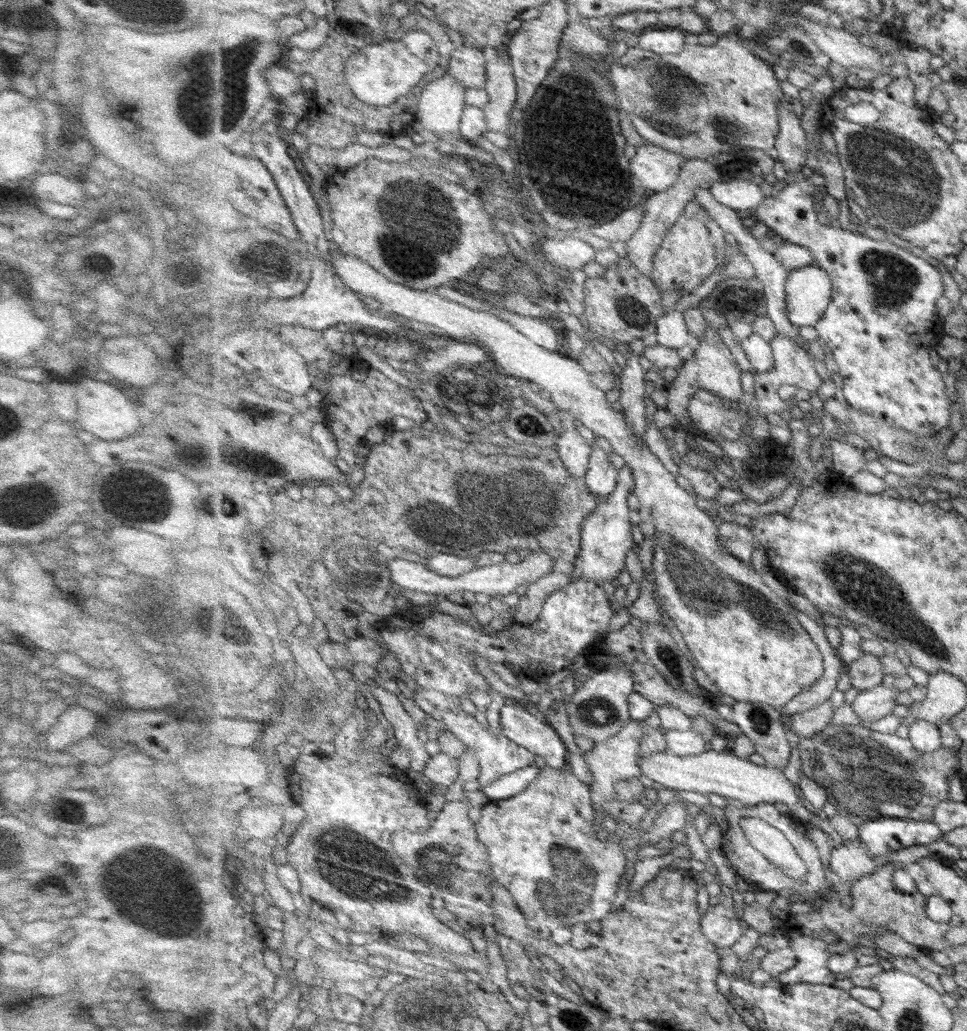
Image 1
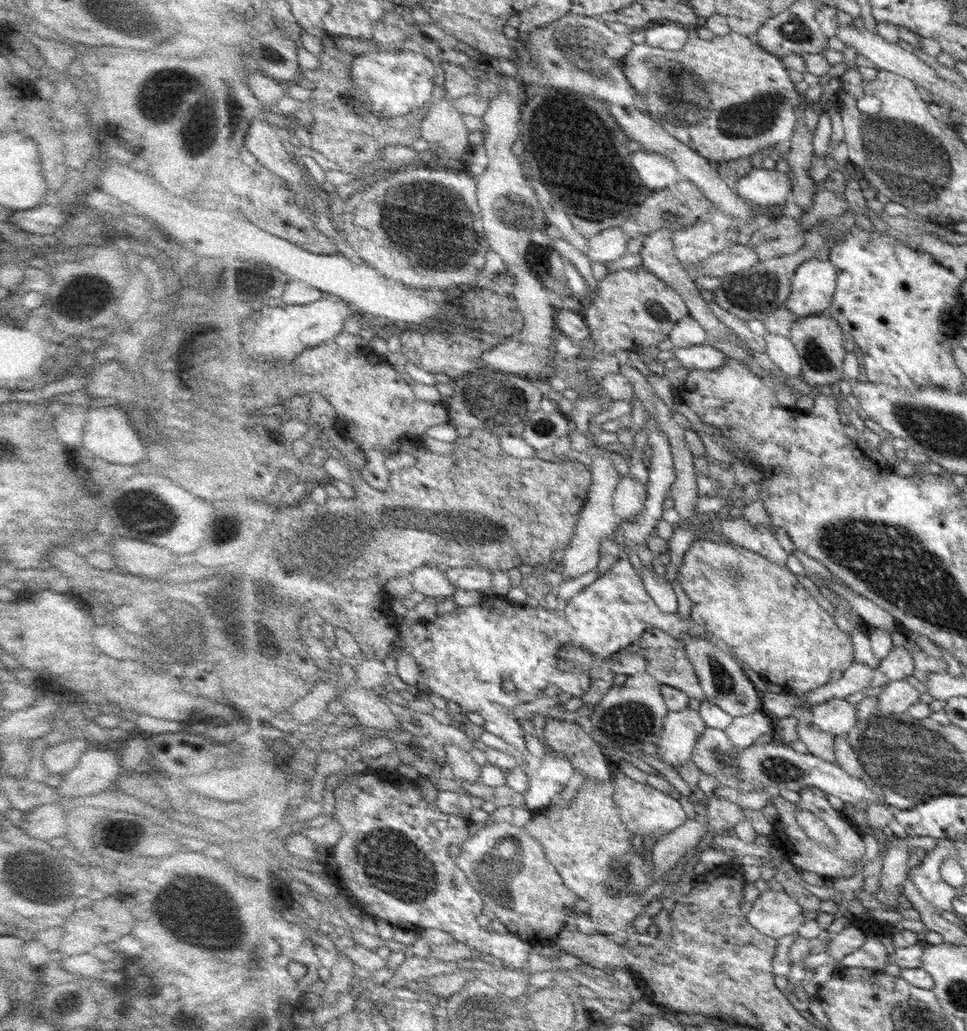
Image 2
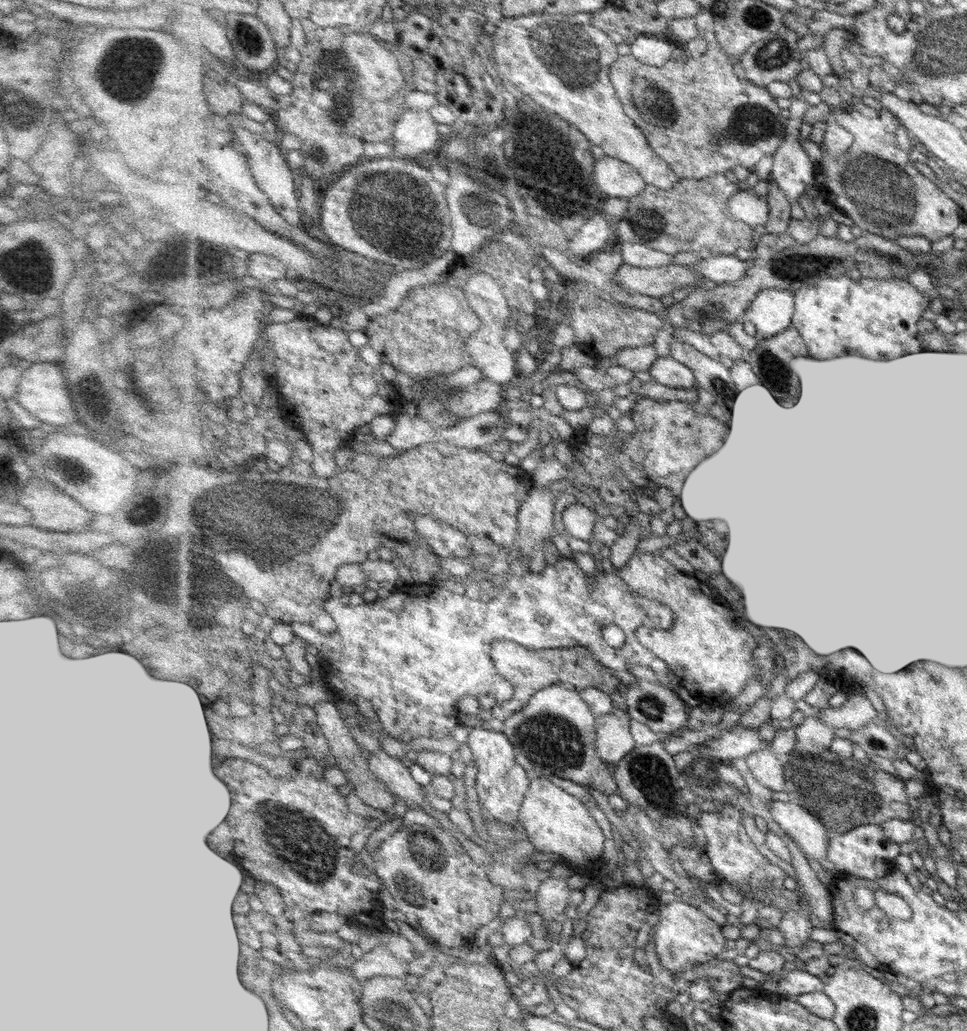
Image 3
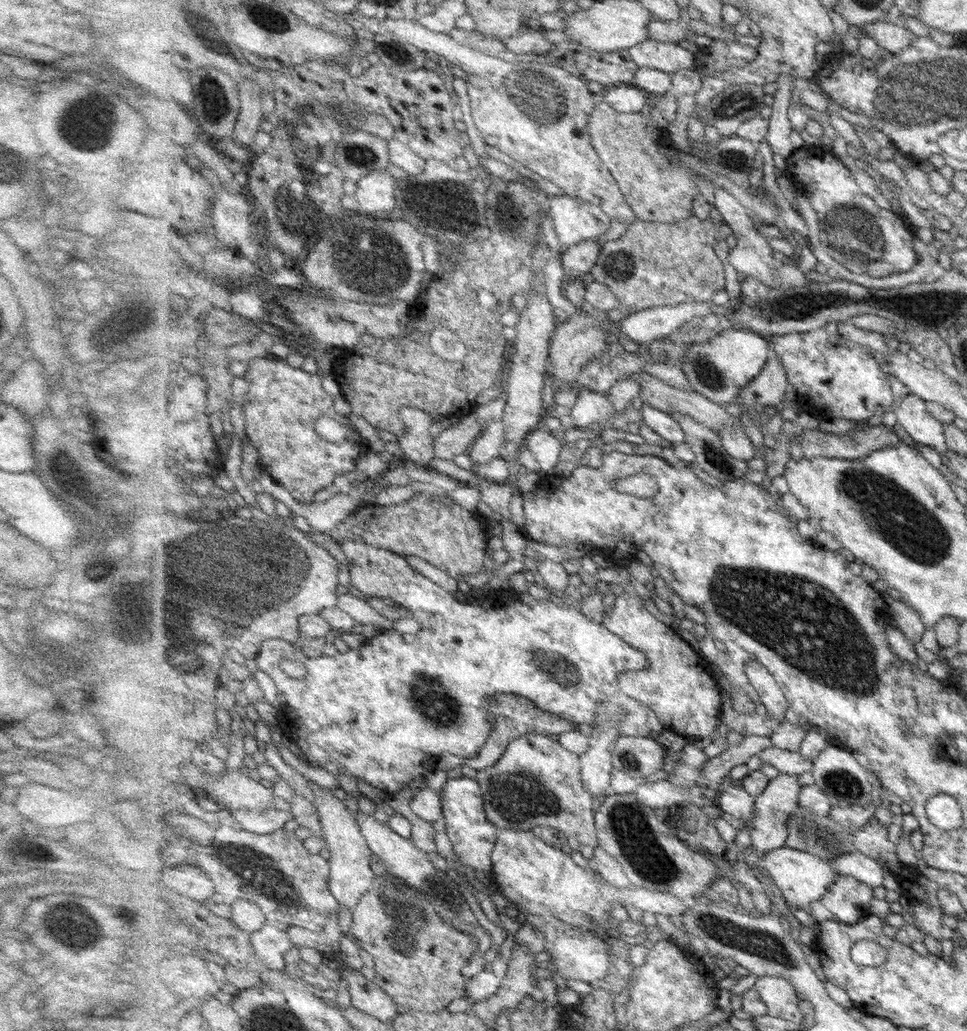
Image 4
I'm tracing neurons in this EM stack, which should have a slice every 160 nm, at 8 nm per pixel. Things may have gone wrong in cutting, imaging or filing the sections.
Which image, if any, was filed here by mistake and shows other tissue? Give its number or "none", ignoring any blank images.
none

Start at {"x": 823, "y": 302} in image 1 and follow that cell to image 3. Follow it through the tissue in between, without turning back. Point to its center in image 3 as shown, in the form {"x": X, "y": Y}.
{"x": 772, "y": 313}

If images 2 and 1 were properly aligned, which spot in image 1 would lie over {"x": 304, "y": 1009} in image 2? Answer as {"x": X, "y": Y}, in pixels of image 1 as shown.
{"x": 250, "y": 993}

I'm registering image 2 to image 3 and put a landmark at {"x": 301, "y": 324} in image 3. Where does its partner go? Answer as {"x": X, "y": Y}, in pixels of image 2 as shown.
{"x": 344, "y": 341}

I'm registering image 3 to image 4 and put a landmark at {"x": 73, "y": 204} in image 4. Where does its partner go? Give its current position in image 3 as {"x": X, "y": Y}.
{"x": 103, "y": 154}

